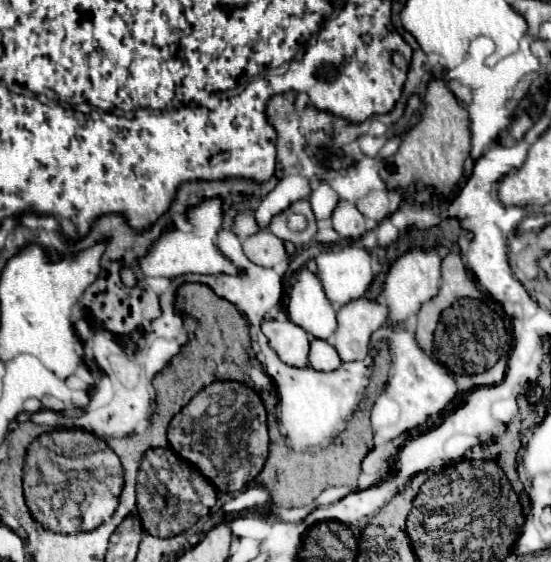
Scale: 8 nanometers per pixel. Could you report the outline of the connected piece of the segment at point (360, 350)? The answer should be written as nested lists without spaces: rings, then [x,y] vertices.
[[[360,298],[360,302],[348,302],[336,312],[338,330],[334,334],[334,348],[342,362],[364,360],[368,356],[370,336],[386,326],[388,308],[382,302],[370,302]]]

